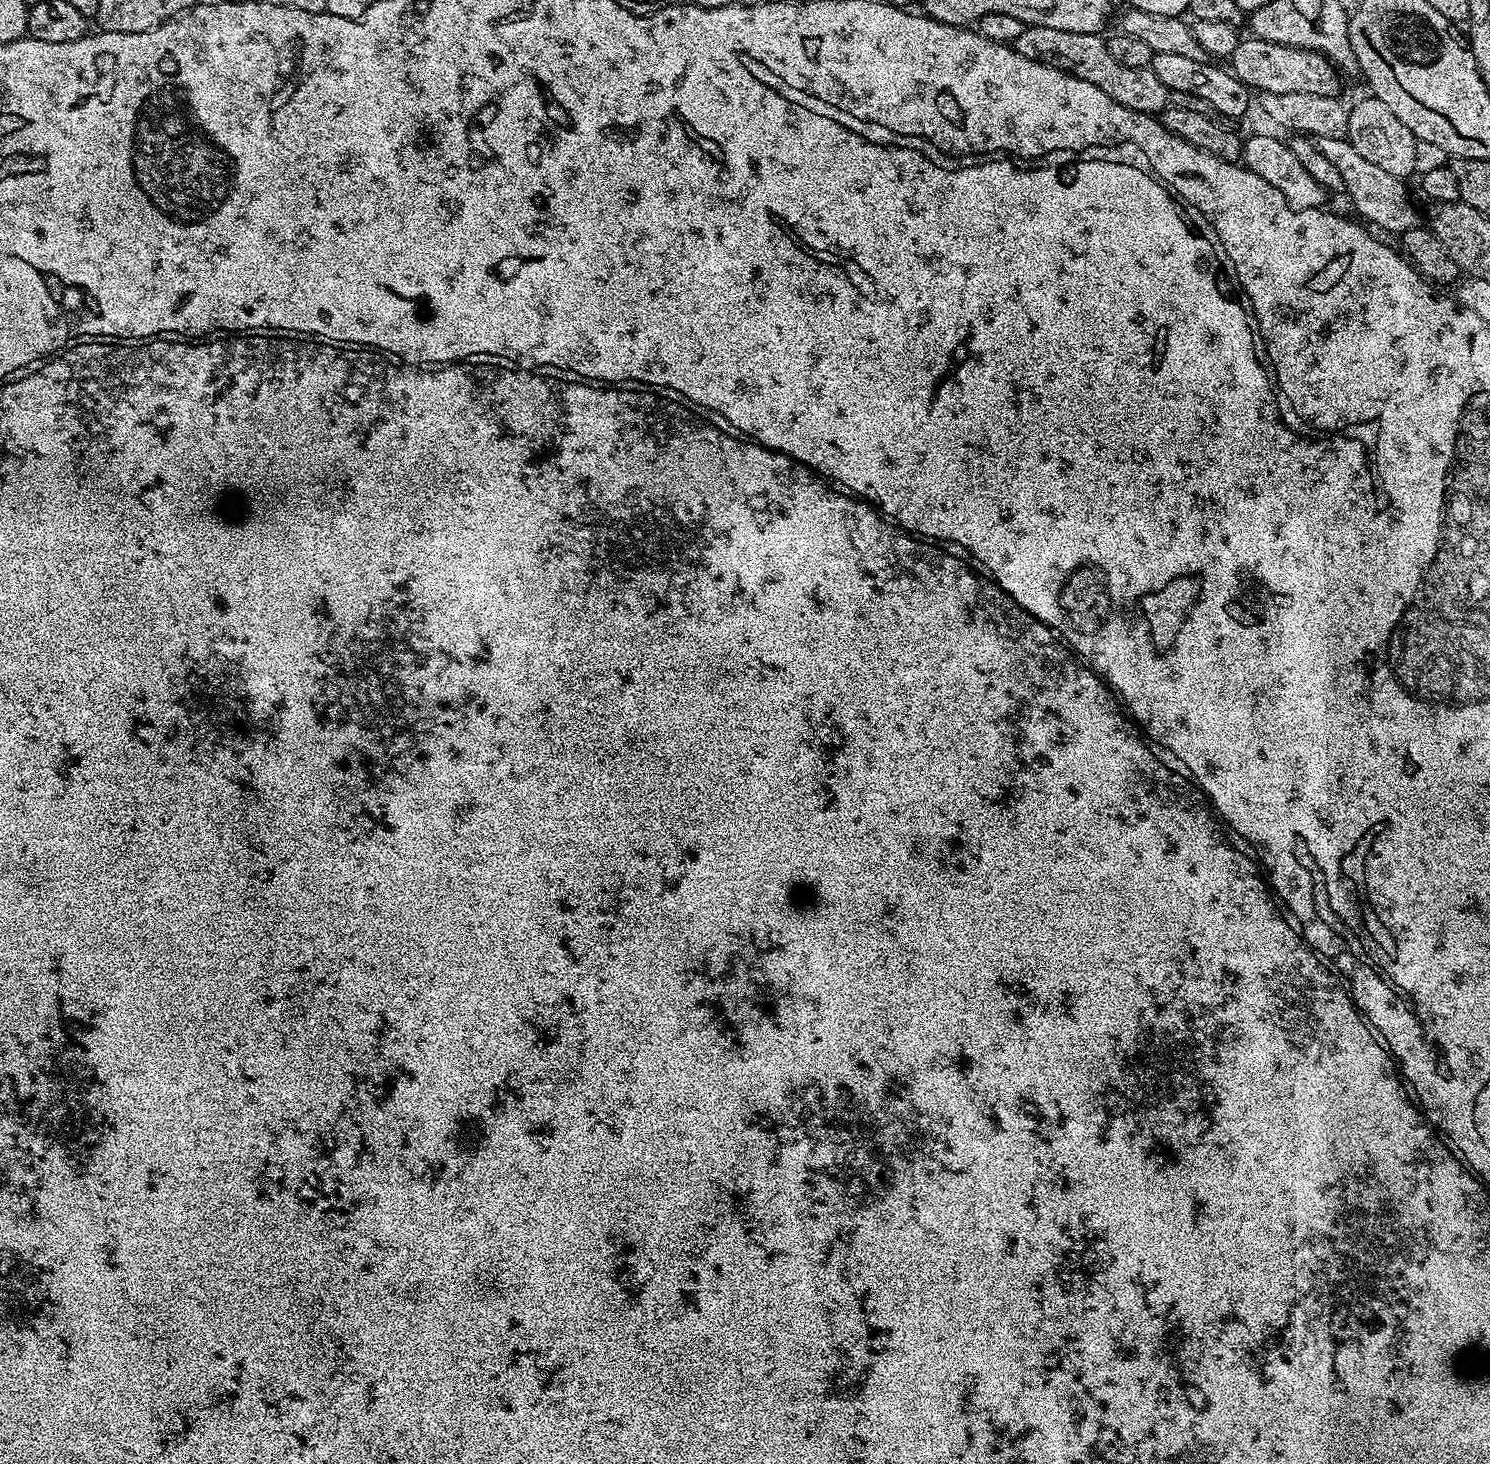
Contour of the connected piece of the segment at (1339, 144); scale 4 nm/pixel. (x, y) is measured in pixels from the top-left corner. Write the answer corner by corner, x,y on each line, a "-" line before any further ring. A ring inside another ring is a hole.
1322,136
1318,140
1318,151
1334,166
1338,166
1338,174
1342,174
1344,188
1352,199
1352,204
1365,216
1365,221
1373,220
1380,228
1388,232
1407,233
1409,228
1417,227
1416,208
1412,205
1412,196
1403,179
1394,174
1386,174
1382,166
1374,166
1367,158
1362,158
1358,150
1346,138
1338,136
-
1368,219
1368,220
1367,220

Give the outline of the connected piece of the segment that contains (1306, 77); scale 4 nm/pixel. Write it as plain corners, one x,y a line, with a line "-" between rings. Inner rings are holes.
1241,39
1237,43
1230,57
1230,68
1249,89
1260,88
1261,93
1274,94
1302,92
1319,96
1336,96
1339,93
1341,73
1325,53
1315,52
1310,48
1275,44
1269,40
1247,39

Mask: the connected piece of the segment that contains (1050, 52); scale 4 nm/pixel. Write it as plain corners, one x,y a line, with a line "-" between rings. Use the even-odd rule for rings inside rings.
1036,34
1032,40
1033,50
1031,49
1031,51
1037,57
1048,62
1059,62
1065,69
1070,70
1072,75
1081,76
1086,82
1098,85
1107,96
1114,98
1122,106
1133,108
1135,112
1149,114
1163,113
1164,109
1169,107
1170,89
1164,85
1162,78
1158,78
1158,74
1154,74
1151,67
1122,66
1109,54
1107,43
1099,35
1078,36
1072,34
1067,39
1048,38
1052,40
1043,40
1040,36
1043,35
-
1064,40
1068,40
1068,44

